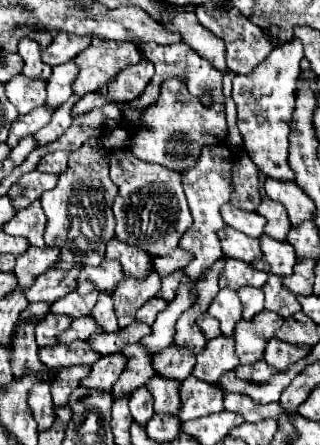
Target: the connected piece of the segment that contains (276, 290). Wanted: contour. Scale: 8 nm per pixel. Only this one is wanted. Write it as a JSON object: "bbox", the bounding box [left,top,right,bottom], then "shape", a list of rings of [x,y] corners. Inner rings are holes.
{"bbox":[263,275,301,319],"shape":[[[269,275],[263,287],[263,293],[265,293],[265,309],[281,315],[283,319],[301,311],[301,305],[297,303],[295,295],[291,291],[285,291],[285,287],[281,285],[281,279],[275,275]]]}

